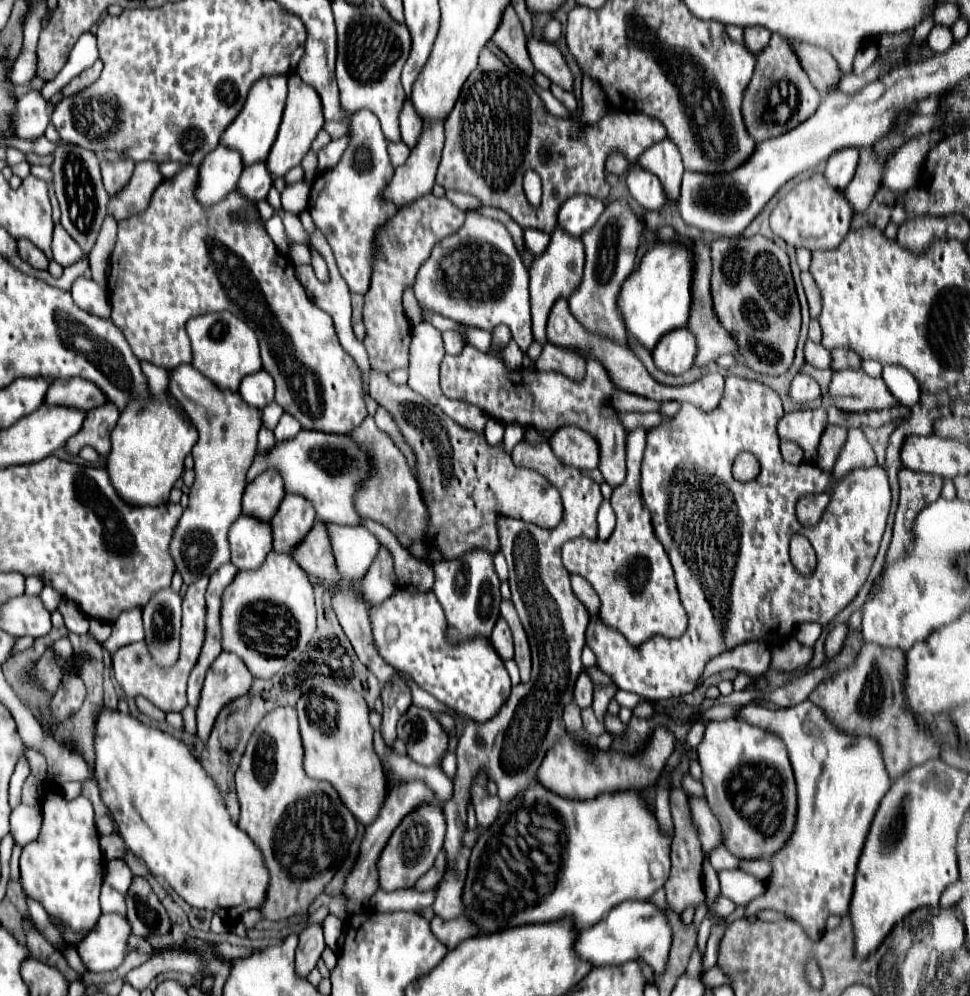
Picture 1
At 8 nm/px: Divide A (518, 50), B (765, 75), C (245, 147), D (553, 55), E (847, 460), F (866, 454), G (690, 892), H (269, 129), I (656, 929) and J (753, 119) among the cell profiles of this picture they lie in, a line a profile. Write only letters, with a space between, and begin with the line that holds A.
A
B J
C H
D
E F
G
I

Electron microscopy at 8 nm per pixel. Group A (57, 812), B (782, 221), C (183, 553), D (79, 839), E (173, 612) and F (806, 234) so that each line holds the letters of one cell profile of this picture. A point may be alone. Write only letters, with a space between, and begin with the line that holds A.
A D
B F
C
E

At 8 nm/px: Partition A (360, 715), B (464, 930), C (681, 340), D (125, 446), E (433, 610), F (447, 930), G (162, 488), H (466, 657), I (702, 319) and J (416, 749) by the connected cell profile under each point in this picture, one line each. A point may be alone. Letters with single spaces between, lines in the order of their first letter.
A
B F
C
D G
E H
I
J

